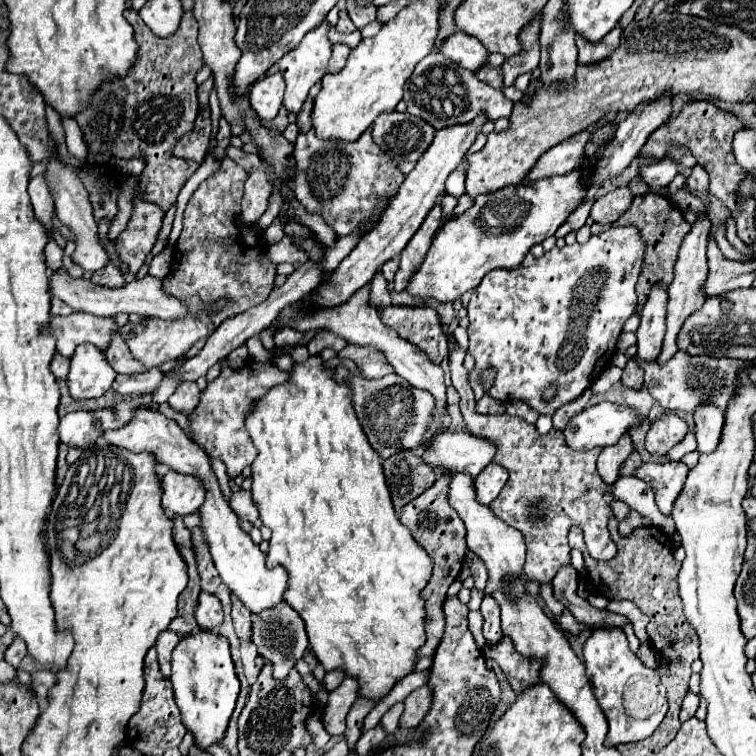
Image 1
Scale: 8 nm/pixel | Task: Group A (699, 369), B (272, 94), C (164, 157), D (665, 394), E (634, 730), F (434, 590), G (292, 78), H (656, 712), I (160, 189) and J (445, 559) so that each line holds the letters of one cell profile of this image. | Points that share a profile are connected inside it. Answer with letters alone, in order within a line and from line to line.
A D
B
C I
E H
F J
G

